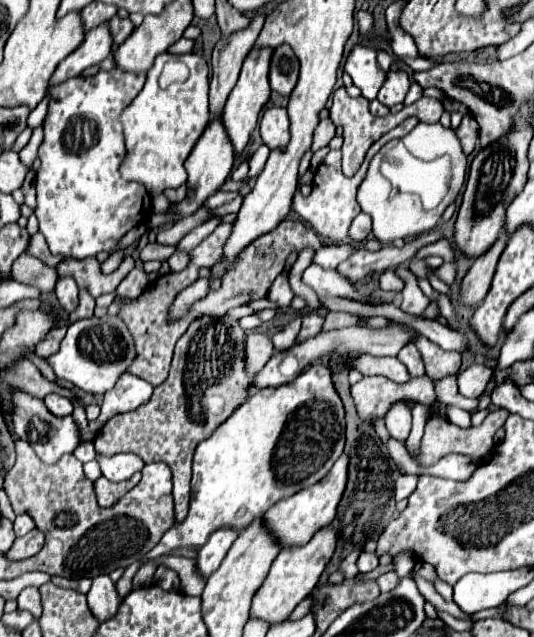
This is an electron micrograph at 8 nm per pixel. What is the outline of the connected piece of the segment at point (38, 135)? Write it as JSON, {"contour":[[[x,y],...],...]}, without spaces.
{"contour":[[[42,126],[33,129],[28,144],[19,153],[21,162],[27,166],[29,171],[32,170],[33,162],[38,157],[38,149],[43,141],[43,138],[44,131]]]}

